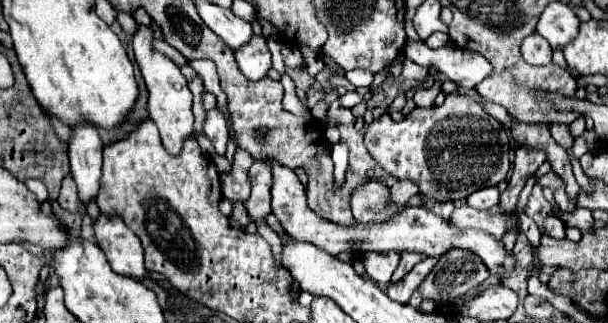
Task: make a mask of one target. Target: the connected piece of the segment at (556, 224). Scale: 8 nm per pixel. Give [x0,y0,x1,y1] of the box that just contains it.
[545,216,566,240]

